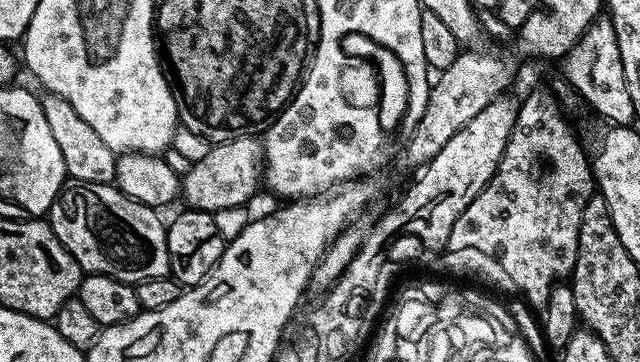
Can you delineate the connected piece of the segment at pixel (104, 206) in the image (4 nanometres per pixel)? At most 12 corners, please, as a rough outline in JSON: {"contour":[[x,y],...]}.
{"contour":[[78,181],[46,214],[85,274],[169,276],[167,228],[115,184]]}

